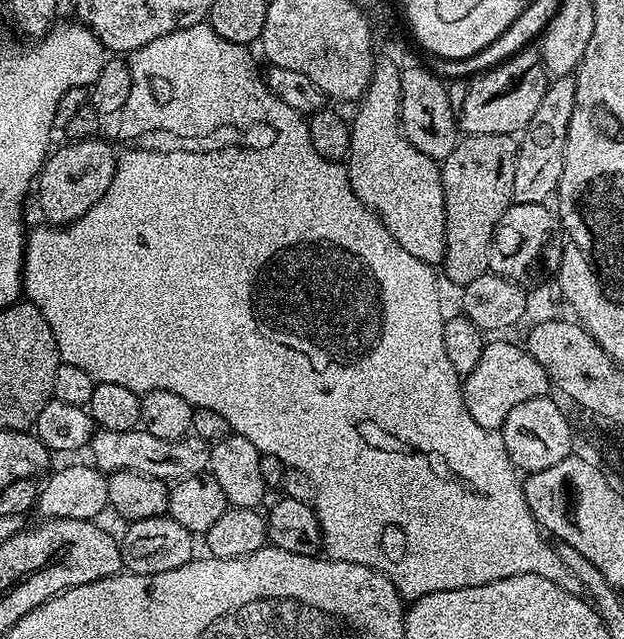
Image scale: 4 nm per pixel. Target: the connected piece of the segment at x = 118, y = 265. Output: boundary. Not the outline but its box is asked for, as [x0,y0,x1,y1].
[22,22,582,602]

